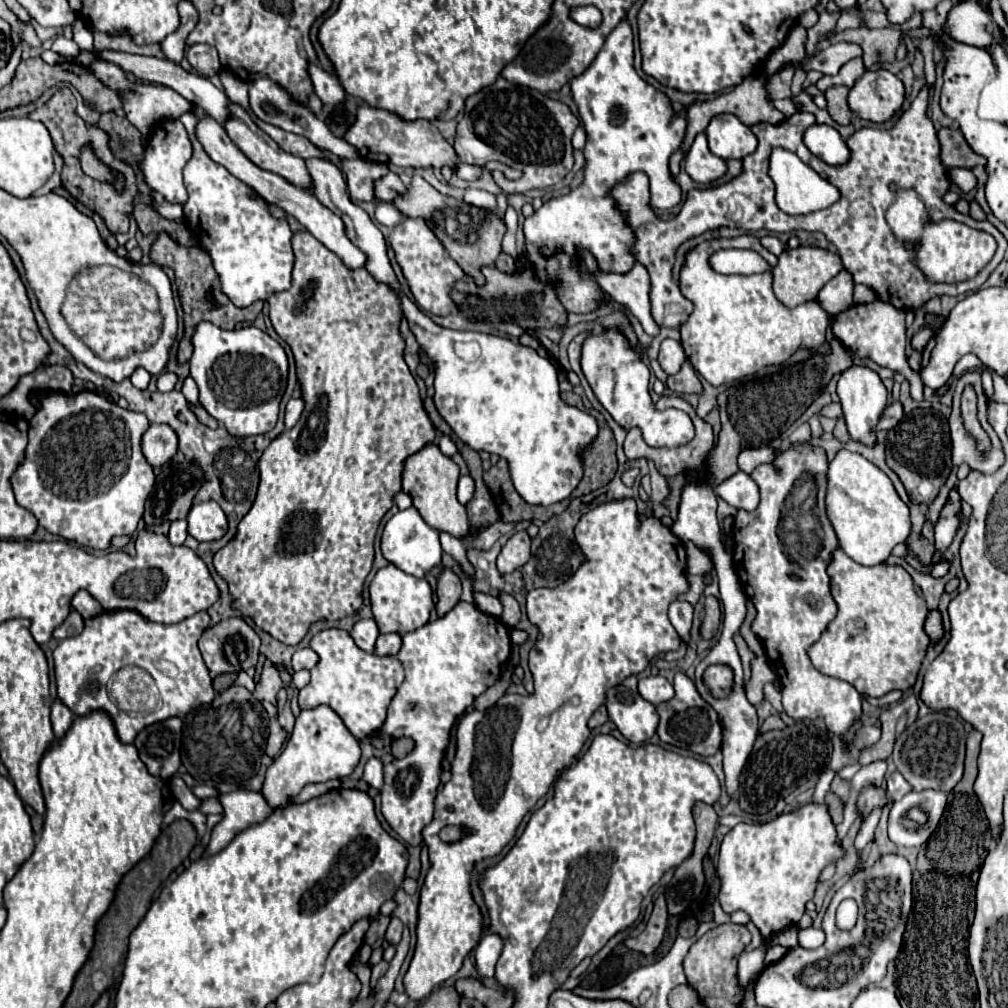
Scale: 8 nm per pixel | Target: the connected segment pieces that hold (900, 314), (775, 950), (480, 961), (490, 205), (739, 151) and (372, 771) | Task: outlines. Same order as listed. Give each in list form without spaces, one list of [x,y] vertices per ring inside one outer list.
[[[875,300],[871,304],[863,304],[863,306],[851,306],[837,316],[835,334],[845,338],[843,346],[849,348],[853,356],[871,358],[879,366],[901,372],[911,382],[913,400],[917,400],[917,402],[923,400],[925,386],[921,382],[921,376],[919,376],[919,372],[909,368],[907,356],[905,356],[907,336],[905,336],[905,312],[903,310],[897,310],[895,306],[889,306],[887,302],[881,302],[881,300]]]
[[[773,944],[773,946],[767,950],[767,954],[765,954],[765,964],[773,964],[773,962],[781,960],[787,952],[789,952],[789,948],[779,946],[779,944]]]
[[[485,934],[481,944],[475,950],[475,960],[477,960],[477,972],[481,978],[489,978],[495,974],[495,964],[497,958],[503,950],[503,942],[499,934]]]
[[[467,188],[465,190],[465,198],[467,204],[483,208],[483,210],[495,210],[497,208],[497,200],[493,194],[485,192],[485,190],[477,190],[477,188]]]
[[[719,114],[711,120],[705,130],[709,140],[709,150],[727,160],[727,158],[745,158],[757,150],[757,138],[749,126],[745,126],[733,114]]]
[[[369,758],[365,764],[365,774],[363,774],[365,782],[377,790],[381,790],[383,786],[383,764],[379,758]]]

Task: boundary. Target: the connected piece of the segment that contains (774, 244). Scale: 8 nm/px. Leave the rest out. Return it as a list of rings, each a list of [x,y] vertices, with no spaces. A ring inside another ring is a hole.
[[[763,236],[760,242],[769,252],[773,252],[775,256],[779,256],[785,250],[785,244],[779,238],[775,238],[775,236]]]

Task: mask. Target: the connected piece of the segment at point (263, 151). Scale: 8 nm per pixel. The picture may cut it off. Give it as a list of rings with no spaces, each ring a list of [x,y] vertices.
[[[229,102],[229,114],[233,114],[233,118],[229,118],[229,122],[225,122],[225,132],[229,134],[231,142],[253,162],[257,164],[259,168],[263,170],[269,170],[269,172],[275,172],[279,176],[283,176],[287,182],[295,184],[295,186],[311,186],[311,176],[307,172],[307,166],[305,166],[305,160],[293,156],[293,154],[287,154],[283,152],[275,140],[271,140],[269,134],[265,134],[251,118],[251,114],[241,106],[241,104],[235,104],[235,102]]]

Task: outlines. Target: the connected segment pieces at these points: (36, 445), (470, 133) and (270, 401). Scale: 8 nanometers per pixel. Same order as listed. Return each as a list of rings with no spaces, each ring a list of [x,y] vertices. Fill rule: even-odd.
[[[95,392],[45,394],[45,398],[37,398],[37,400],[39,400],[39,410],[29,422],[29,444],[25,448],[25,458],[23,458],[21,466],[17,466],[17,470],[13,472],[13,478],[11,478],[15,500],[17,500],[19,506],[27,508],[37,518],[39,526],[43,526],[47,532],[51,532],[51,534],[55,534],[55,536],[59,536],[59,538],[63,538],[63,540],[67,540],[71,544],[77,544],[77,546],[87,546],[87,548],[95,548],[95,550],[107,550],[115,536],[133,534],[137,530],[137,524],[141,522],[141,516],[143,516],[145,500],[147,500],[147,496],[149,496],[149,492],[153,490],[153,484],[155,484],[153,468],[149,466],[149,462],[147,462],[147,458],[143,456],[143,450],[141,450],[141,438],[143,438],[145,430],[149,428],[149,420],[145,418],[145,414],[125,410],[125,408],[105,400],[103,396],[99,396]]]
[[[499,76],[495,84],[467,98],[465,116],[457,124],[453,146],[461,162],[485,164],[489,160],[499,160],[519,170],[519,180],[507,180],[503,172],[491,172],[505,192],[519,194],[533,188],[553,186],[565,178],[573,168],[571,136],[577,126],[579,120],[571,114],[567,104]]]
[[[199,322],[195,326],[191,342],[193,356],[189,360],[189,366],[191,376],[199,386],[199,404],[219,424],[223,424],[229,434],[237,438],[257,436],[273,430],[279,416],[283,392],[287,388],[289,362],[283,346],[255,326],[241,330],[223,330],[213,326],[211,322]]]

